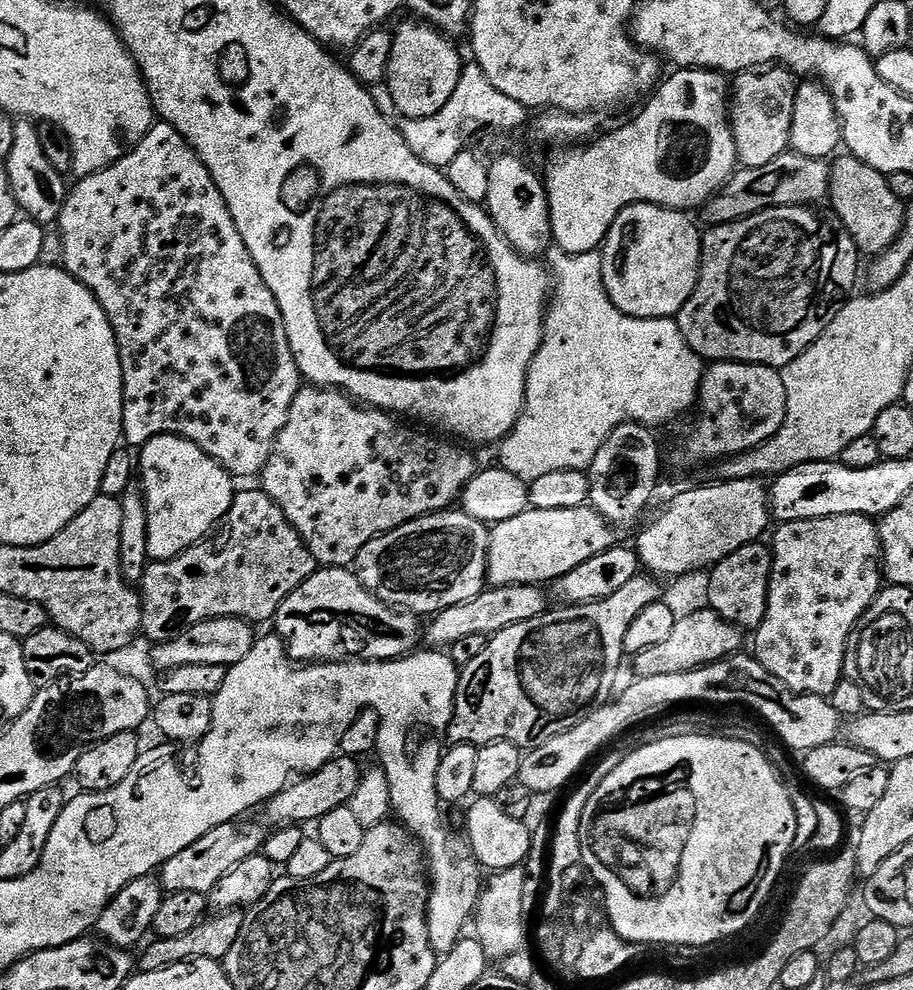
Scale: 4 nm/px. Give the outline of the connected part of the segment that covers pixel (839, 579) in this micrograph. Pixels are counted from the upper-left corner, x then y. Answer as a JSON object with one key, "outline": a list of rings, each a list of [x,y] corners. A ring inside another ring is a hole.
{"outline":[[[838,514],[830,518],[818,518],[817,520],[799,520],[789,524],[780,524],[777,532],[771,533],[770,547],[772,550],[772,573],[770,574],[770,586],[768,587],[768,609],[766,618],[762,618],[759,628],[755,629],[756,649],[754,655],[759,664],[767,672],[774,674],[791,692],[801,696],[827,697],[838,686],[838,682],[844,676],[844,655],[848,649],[848,638],[852,635],[853,628],[862,618],[862,614],[876,600],[876,595],[882,591],[882,557],[880,554],[880,529],[877,521],[870,516],[858,514]]]}

